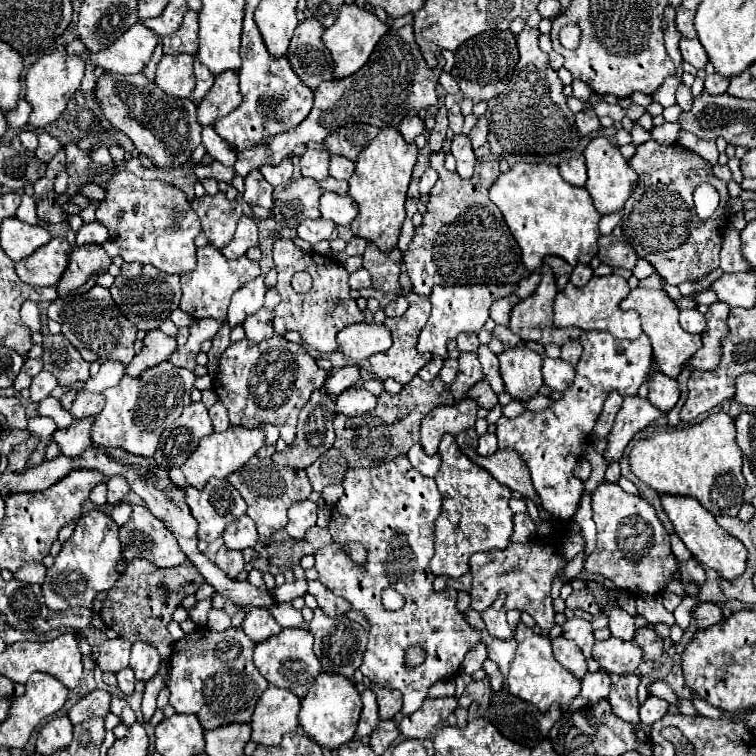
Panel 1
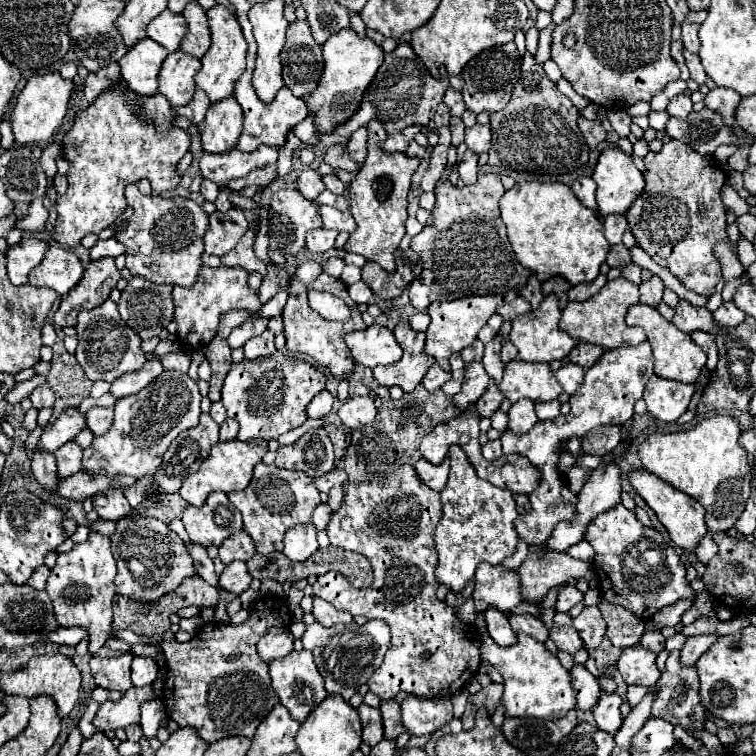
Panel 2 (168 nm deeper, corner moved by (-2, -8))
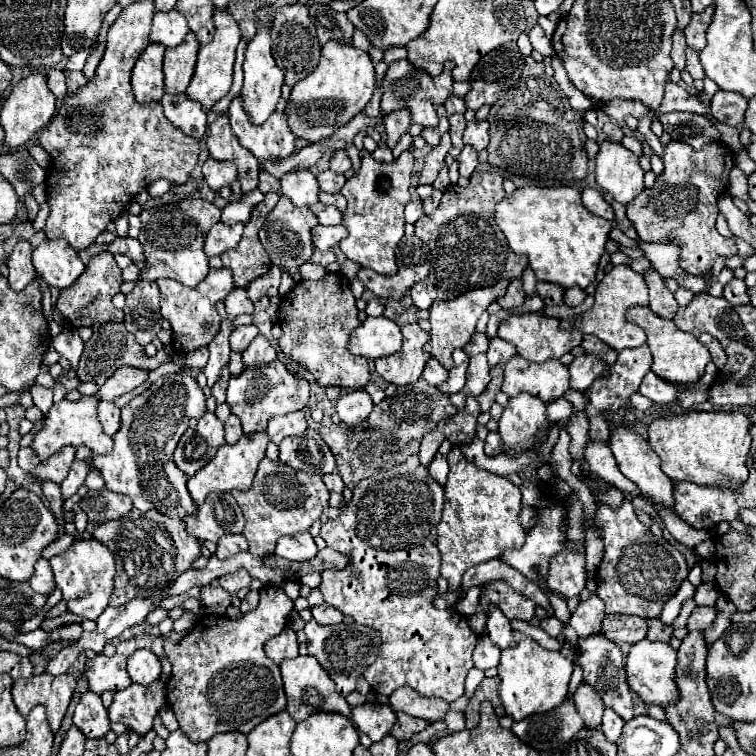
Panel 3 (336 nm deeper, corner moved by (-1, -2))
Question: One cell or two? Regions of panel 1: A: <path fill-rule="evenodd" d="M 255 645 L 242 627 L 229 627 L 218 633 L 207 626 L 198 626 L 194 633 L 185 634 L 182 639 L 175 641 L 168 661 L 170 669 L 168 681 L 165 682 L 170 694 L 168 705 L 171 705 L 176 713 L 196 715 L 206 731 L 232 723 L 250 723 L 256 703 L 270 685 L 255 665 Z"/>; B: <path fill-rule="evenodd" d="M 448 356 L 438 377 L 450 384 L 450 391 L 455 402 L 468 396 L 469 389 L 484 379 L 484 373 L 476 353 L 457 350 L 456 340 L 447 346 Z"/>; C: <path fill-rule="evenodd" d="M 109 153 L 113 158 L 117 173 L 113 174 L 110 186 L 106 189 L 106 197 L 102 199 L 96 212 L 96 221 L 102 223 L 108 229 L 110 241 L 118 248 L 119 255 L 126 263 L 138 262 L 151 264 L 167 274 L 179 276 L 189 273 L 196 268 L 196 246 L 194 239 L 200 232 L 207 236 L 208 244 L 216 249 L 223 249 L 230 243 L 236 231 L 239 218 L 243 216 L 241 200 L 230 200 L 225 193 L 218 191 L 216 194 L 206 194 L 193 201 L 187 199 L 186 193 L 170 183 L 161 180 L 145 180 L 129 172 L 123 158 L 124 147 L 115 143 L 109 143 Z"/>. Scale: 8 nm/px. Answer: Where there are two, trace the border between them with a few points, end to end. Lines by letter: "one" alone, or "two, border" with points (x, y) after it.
A: one
B: two, border (460, 353), (457, 358), (457, 371), (452, 384)
C: two, border (192, 201), (190, 205), (199, 219), (202, 231)

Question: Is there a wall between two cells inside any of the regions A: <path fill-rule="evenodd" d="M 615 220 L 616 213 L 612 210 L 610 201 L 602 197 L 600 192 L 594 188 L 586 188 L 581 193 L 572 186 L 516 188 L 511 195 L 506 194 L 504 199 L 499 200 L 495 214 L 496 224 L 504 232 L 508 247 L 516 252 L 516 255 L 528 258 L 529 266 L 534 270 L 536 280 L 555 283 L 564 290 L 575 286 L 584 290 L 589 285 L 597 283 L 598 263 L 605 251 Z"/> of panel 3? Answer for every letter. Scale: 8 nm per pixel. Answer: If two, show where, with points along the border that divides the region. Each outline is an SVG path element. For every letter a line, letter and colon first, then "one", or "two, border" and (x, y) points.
A: two, border (581, 193), (581, 201), (584, 206), (597, 216), (613, 222)

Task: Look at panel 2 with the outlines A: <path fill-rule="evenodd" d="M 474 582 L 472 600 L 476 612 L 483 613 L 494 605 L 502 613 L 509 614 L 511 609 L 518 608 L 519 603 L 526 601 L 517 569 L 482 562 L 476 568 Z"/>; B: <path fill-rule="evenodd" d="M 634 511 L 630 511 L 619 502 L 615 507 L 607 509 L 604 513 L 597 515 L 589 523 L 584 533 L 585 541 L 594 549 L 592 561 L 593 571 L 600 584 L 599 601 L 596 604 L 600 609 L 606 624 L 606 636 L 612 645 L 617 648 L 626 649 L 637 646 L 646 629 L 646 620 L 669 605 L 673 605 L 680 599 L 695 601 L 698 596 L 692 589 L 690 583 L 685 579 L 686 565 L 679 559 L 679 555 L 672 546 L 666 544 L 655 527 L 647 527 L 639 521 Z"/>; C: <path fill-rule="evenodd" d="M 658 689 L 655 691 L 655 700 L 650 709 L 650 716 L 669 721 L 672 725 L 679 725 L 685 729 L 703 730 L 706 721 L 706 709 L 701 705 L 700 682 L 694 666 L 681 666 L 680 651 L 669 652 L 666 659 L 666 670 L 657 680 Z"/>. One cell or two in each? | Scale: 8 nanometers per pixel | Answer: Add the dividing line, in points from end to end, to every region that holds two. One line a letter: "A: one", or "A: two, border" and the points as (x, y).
A: one
B: two, border (601, 590), (601, 594), (608, 601), (619, 604), (645, 620)
C: one

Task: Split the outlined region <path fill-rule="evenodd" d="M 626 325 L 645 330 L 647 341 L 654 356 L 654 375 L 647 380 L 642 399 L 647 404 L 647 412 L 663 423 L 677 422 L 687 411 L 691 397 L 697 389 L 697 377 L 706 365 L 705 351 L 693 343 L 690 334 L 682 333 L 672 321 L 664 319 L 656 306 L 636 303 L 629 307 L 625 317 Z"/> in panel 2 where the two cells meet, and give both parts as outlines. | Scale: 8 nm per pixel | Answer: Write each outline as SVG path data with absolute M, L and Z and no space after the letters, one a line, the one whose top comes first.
M636 303L629 307L625 317L626 325L641 327L645 330L647 341L654 356L654 375L663 379L685 384L696 384L702 367L706 365L705 351L693 343L690 334L682 333L672 321L664 319L656 306Z
M653 375L647 380L642 399L647 404L647 412L656 420L663 423L677 422L687 411L697 386Z

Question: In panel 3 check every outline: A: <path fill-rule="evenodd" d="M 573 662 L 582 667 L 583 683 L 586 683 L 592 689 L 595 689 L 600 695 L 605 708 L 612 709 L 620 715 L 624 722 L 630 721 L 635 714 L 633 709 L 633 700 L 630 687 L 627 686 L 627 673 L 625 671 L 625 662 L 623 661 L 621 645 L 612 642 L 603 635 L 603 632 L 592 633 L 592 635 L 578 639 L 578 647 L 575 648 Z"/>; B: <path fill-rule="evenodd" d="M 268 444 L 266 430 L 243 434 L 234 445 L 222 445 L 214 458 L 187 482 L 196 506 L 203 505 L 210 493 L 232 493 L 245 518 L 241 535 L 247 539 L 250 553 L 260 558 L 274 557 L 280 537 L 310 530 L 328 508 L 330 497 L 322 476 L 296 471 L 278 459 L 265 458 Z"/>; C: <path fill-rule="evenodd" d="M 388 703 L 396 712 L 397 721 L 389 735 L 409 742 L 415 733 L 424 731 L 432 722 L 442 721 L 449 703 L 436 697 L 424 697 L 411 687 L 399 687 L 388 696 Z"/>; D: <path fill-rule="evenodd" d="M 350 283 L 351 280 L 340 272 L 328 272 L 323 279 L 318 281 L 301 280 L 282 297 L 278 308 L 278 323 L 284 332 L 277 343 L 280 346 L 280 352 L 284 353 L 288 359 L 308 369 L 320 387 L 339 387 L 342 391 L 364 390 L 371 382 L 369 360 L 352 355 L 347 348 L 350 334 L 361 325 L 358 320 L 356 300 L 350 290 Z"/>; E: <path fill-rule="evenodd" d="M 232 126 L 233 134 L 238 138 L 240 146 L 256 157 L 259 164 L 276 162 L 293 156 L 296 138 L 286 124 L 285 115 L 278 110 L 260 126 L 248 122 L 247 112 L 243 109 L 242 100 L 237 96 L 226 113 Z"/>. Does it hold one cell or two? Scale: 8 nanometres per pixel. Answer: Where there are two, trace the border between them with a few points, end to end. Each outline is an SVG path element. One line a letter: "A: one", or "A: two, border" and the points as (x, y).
A: one
B: two, border (264, 457), (258, 463), (252, 484), (246, 490), (234, 489), (231, 492)
C: two, border (396, 712), (403, 711), (407, 714), (423, 718), (429, 723)
D: one
E: one

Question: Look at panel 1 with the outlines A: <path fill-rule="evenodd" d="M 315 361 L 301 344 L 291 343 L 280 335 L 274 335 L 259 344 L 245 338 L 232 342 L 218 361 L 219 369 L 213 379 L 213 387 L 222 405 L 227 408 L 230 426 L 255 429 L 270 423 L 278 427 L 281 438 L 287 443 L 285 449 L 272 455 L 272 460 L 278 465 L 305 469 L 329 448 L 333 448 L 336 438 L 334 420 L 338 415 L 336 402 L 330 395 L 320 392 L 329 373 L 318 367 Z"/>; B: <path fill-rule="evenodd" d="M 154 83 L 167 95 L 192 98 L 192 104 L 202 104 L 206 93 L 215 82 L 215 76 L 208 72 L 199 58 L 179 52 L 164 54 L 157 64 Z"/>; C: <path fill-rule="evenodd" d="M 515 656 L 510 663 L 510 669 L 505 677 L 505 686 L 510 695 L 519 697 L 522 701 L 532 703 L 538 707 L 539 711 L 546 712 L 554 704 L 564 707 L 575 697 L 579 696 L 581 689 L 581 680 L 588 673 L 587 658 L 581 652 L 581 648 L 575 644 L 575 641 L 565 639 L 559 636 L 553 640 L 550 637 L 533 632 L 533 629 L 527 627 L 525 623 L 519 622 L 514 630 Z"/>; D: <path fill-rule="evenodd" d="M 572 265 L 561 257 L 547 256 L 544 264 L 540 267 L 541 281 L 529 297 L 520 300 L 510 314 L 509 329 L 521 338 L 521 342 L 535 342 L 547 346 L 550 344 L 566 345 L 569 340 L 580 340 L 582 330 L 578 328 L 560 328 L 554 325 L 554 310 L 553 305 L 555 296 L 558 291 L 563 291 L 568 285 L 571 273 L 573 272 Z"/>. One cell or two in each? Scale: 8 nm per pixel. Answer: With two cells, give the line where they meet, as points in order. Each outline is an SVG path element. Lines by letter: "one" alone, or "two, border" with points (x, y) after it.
A: two, border (319, 390), (316, 389), (310, 395), (308, 401), (298, 413), (294, 436), (287, 444)
B: two, border (196, 56), (193, 59), (195, 84), (190, 93), (191, 97)
C: two, border (551, 640), (554, 658), (580, 680)
D: two, border (543, 264), (546, 264), (551, 269), (558, 290)

